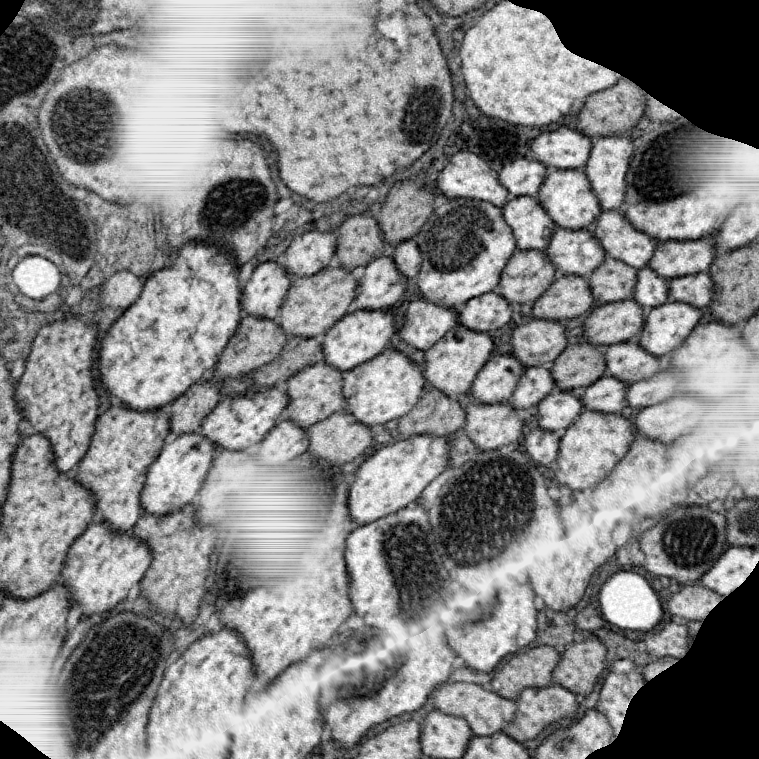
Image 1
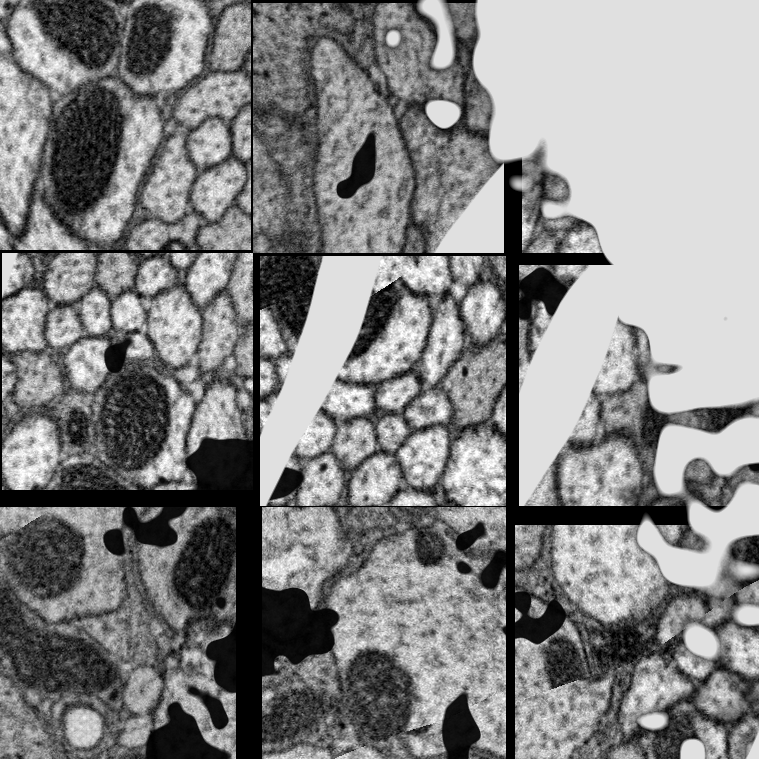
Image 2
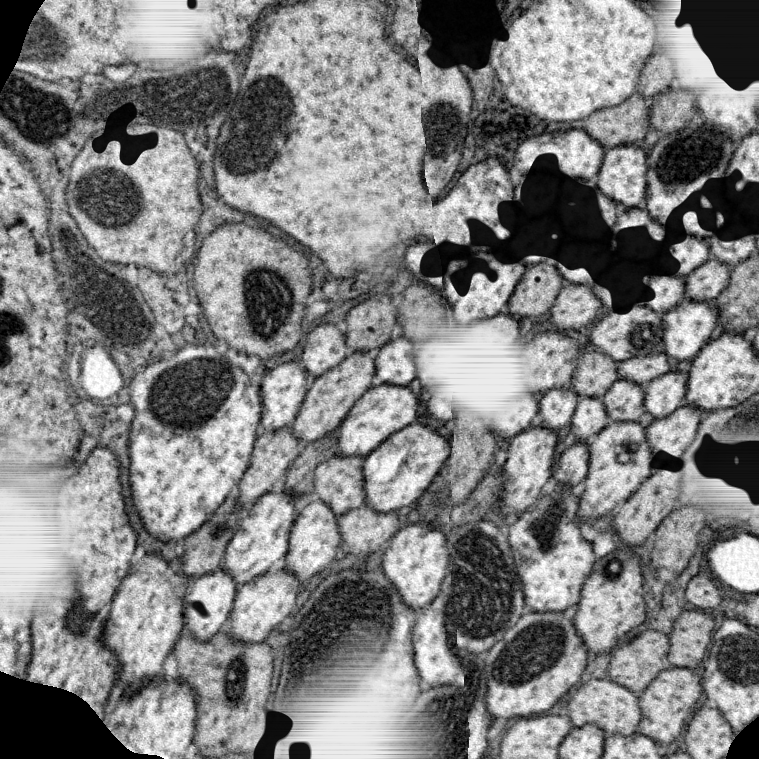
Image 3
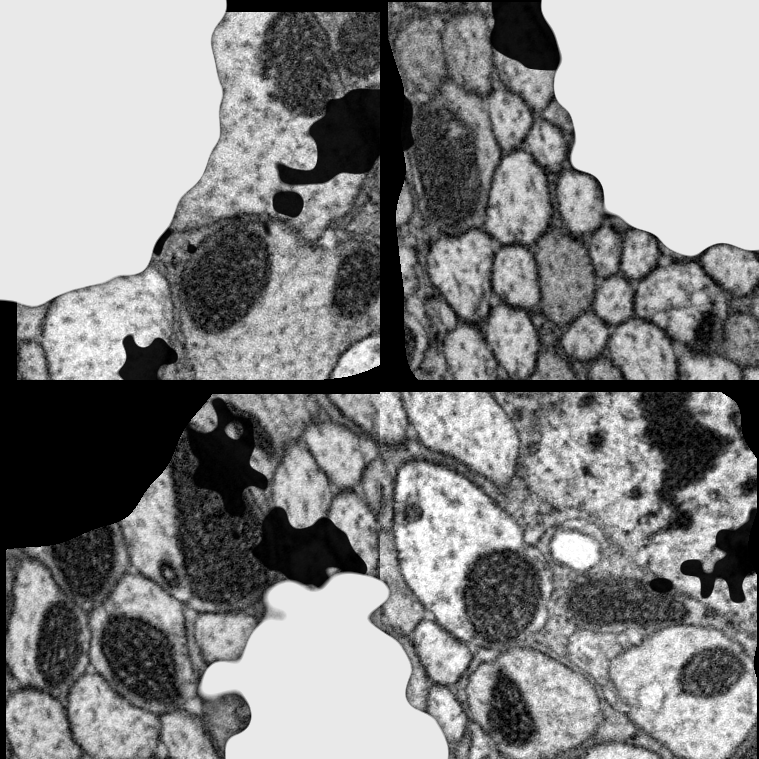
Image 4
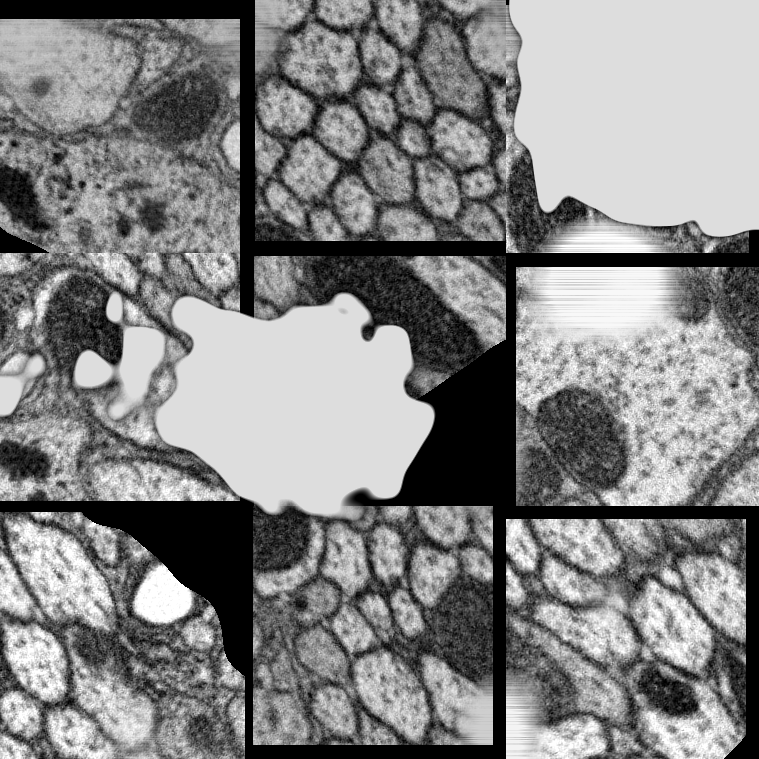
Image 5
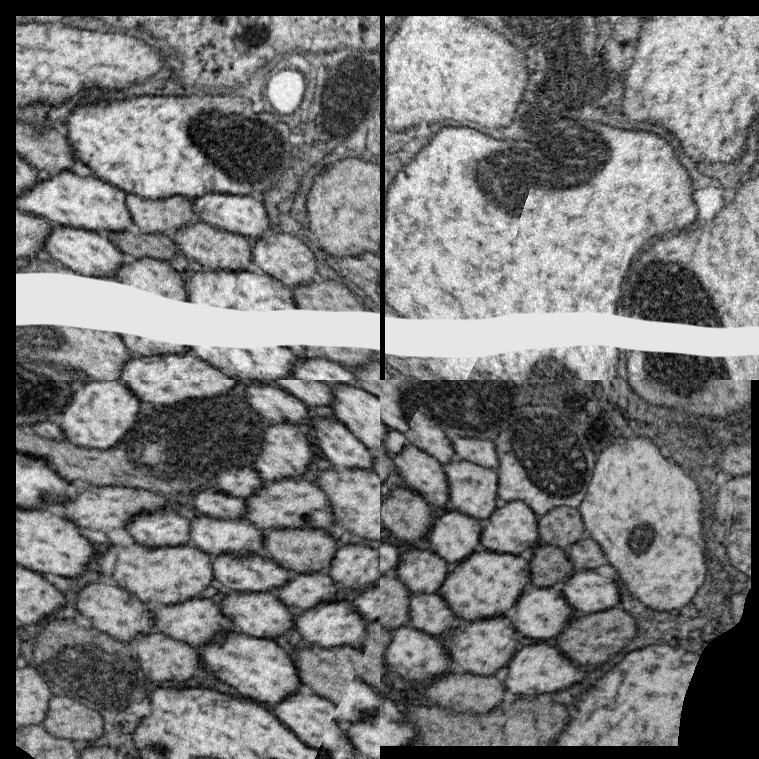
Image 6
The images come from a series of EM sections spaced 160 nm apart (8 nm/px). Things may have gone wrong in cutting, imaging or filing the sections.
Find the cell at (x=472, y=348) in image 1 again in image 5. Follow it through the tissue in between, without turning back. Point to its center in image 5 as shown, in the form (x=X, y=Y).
(x=431, y=572)

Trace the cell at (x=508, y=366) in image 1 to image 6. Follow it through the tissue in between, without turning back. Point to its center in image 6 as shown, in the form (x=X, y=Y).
(x=240, y=481)

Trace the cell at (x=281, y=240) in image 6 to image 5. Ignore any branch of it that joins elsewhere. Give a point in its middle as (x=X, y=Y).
(x=333, y=708)

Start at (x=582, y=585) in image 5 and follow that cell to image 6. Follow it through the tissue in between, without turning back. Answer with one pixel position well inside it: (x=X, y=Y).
(x=157, y=529)

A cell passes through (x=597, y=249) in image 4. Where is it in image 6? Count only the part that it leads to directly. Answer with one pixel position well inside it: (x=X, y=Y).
(x=381, y=596)

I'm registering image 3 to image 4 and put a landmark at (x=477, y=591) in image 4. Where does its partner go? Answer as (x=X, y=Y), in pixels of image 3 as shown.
(x=198, y=429)

